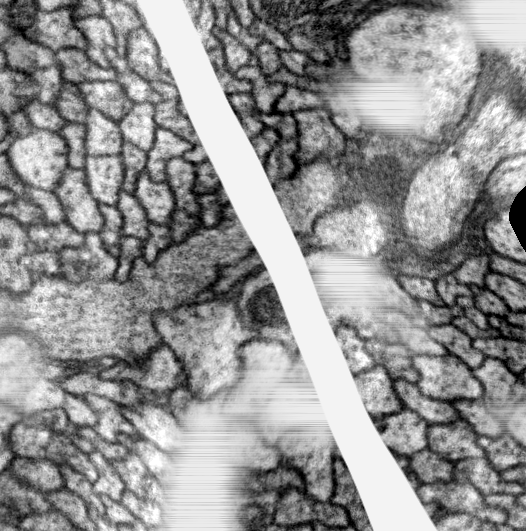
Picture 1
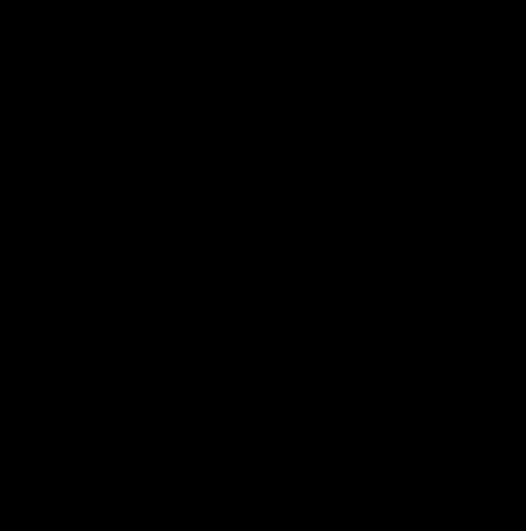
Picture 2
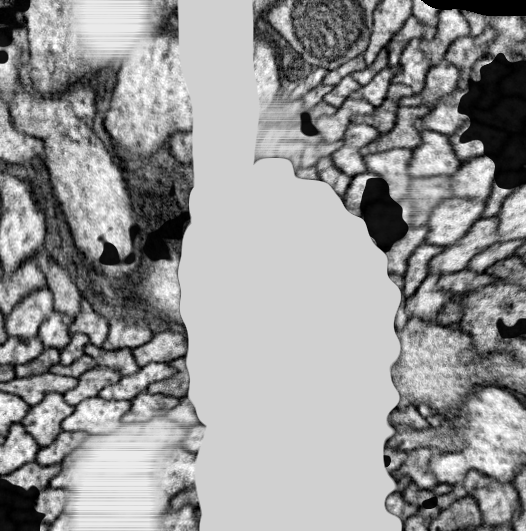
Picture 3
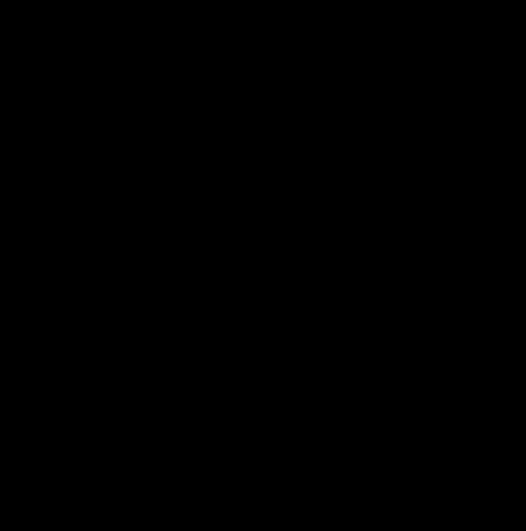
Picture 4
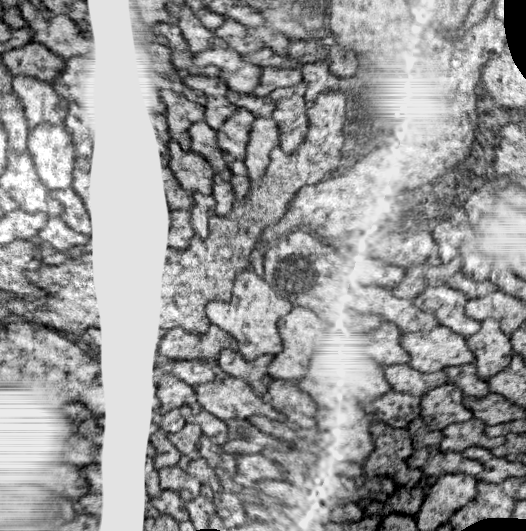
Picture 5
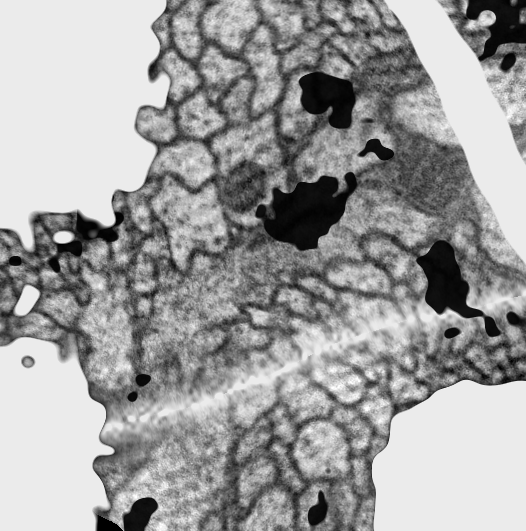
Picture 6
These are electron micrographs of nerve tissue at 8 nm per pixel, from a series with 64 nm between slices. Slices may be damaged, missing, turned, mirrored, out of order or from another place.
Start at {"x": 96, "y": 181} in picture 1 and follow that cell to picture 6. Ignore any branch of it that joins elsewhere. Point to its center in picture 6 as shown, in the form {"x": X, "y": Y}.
{"x": 345, "y": 386}

